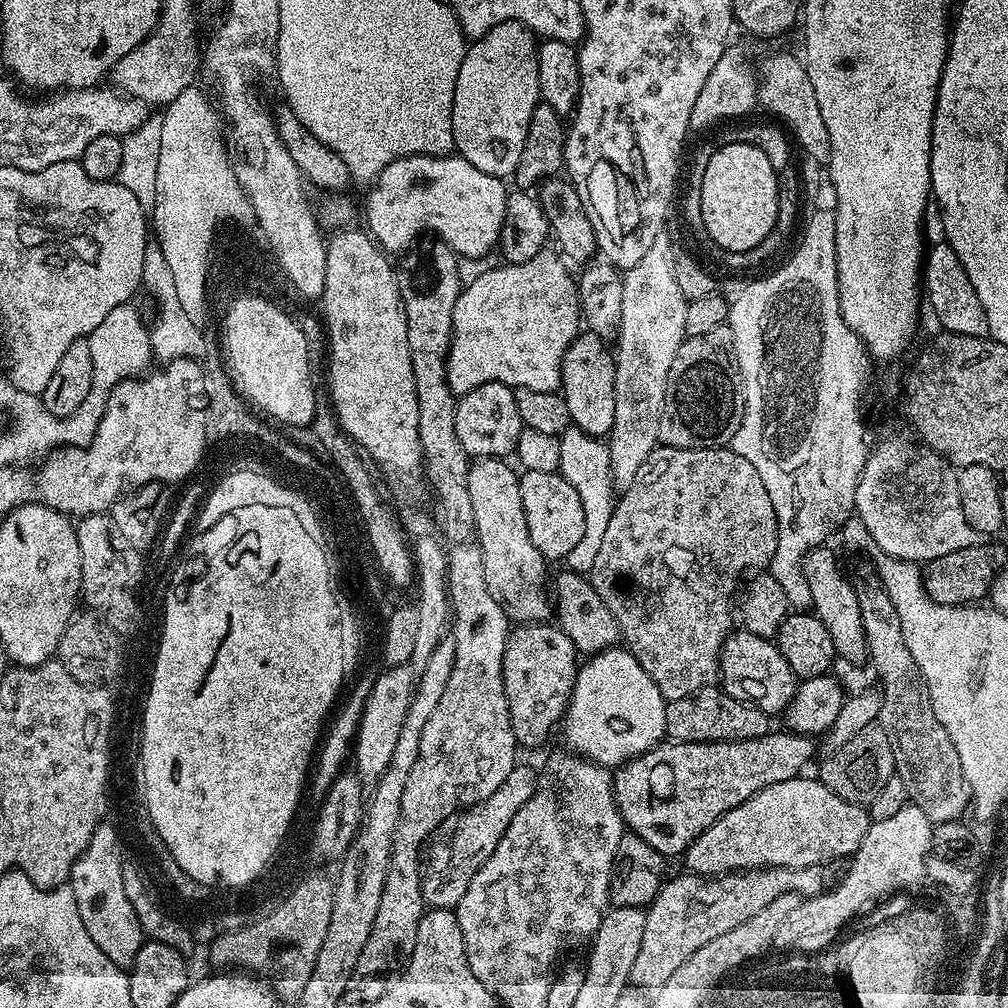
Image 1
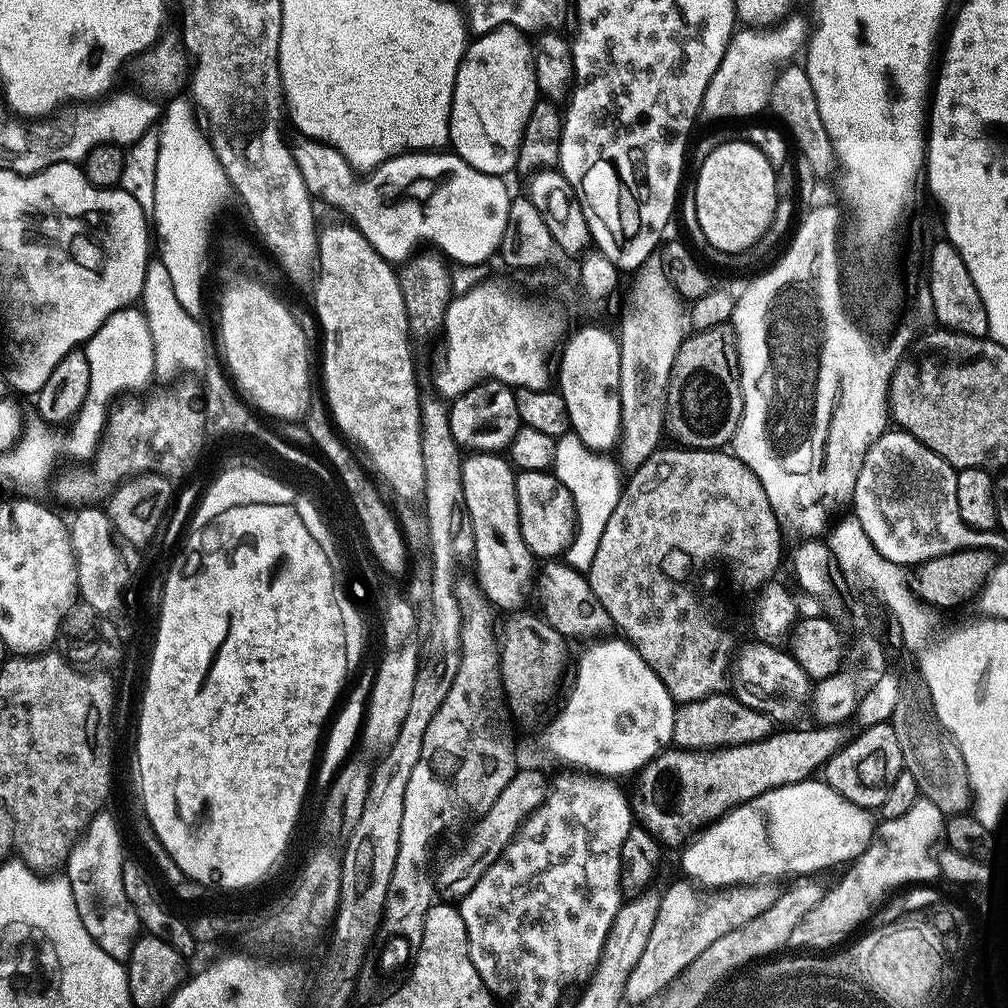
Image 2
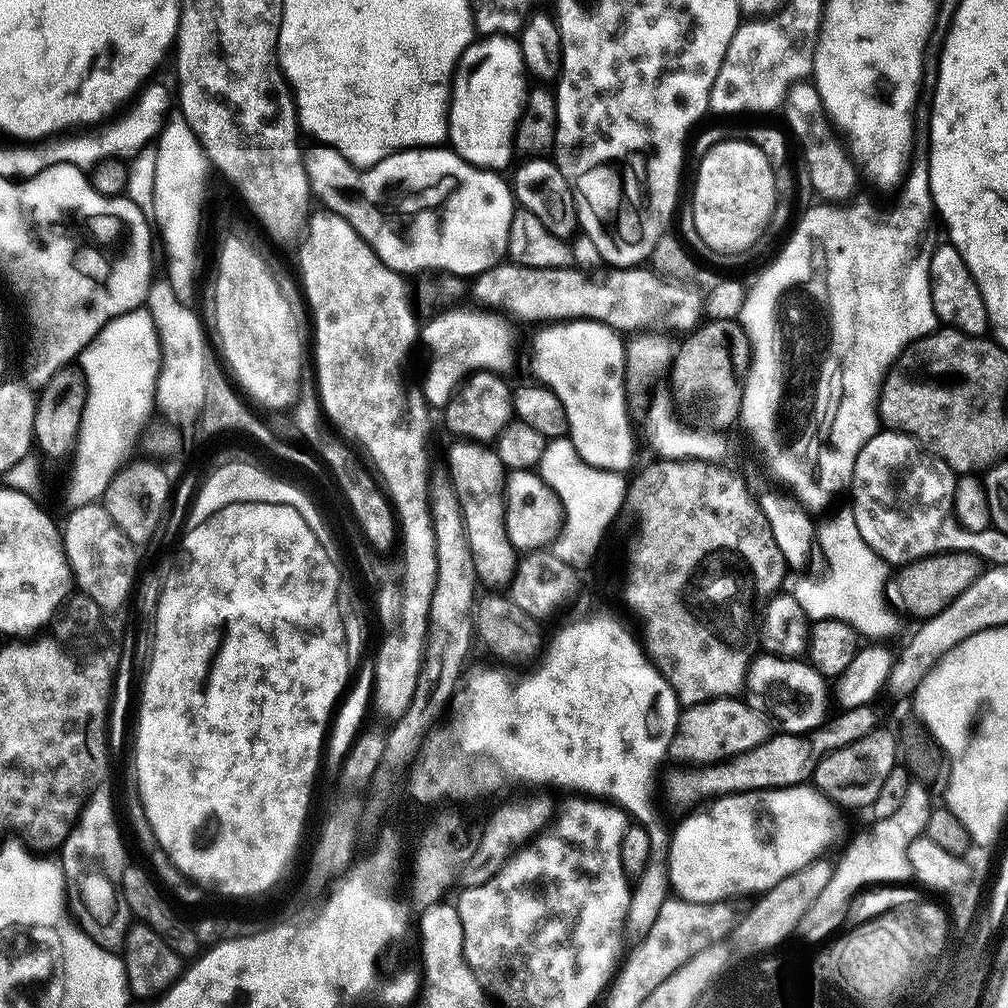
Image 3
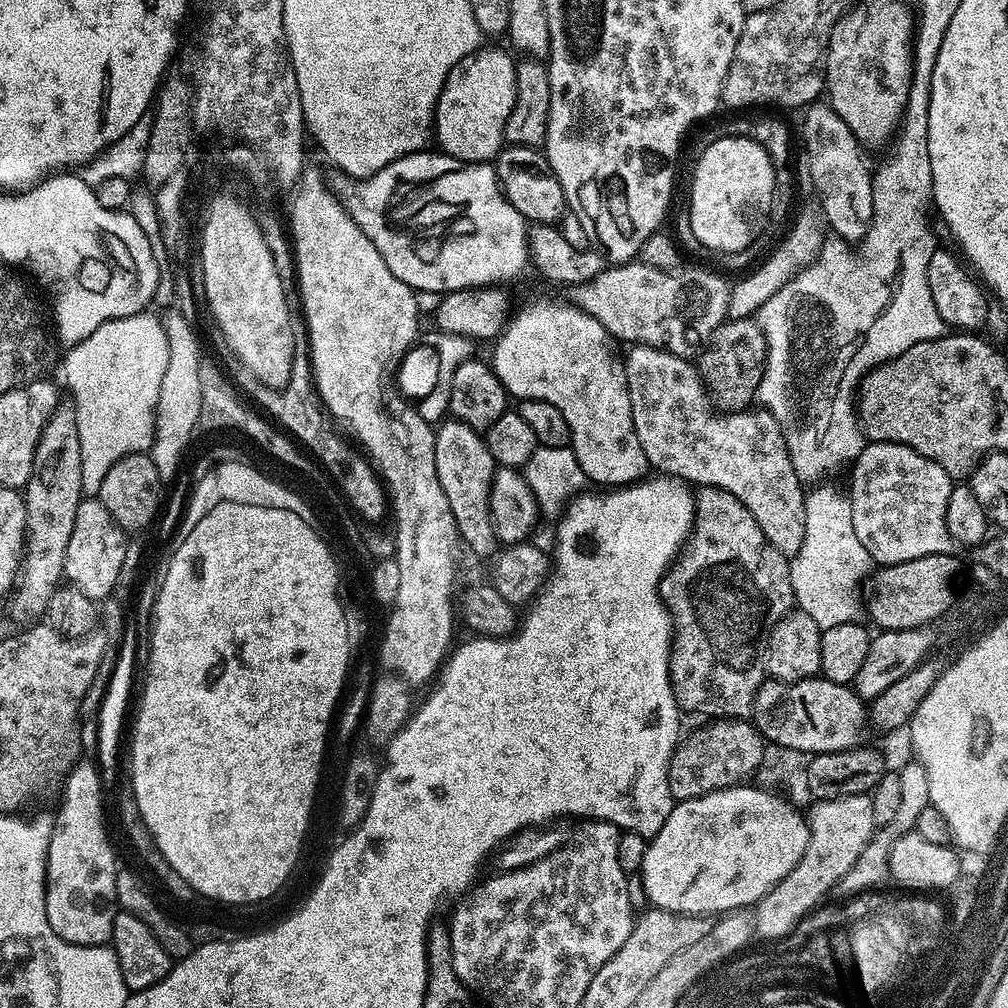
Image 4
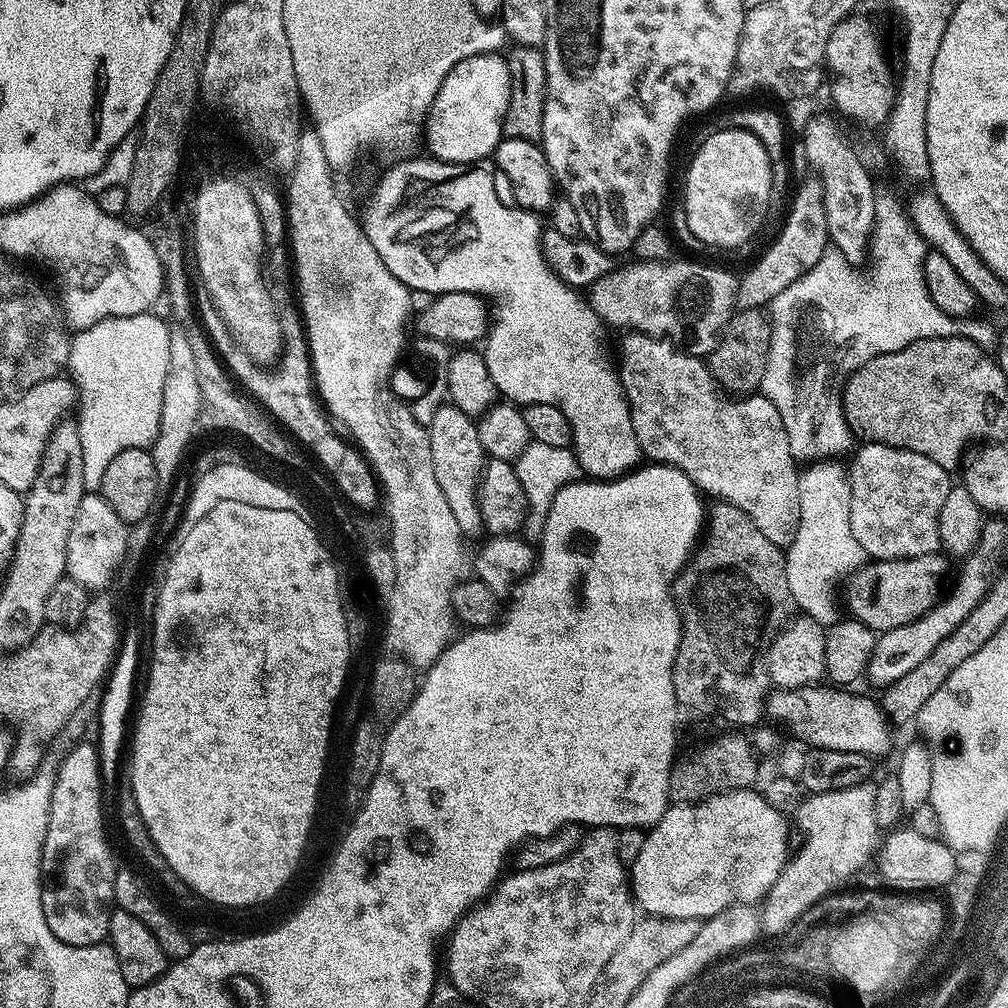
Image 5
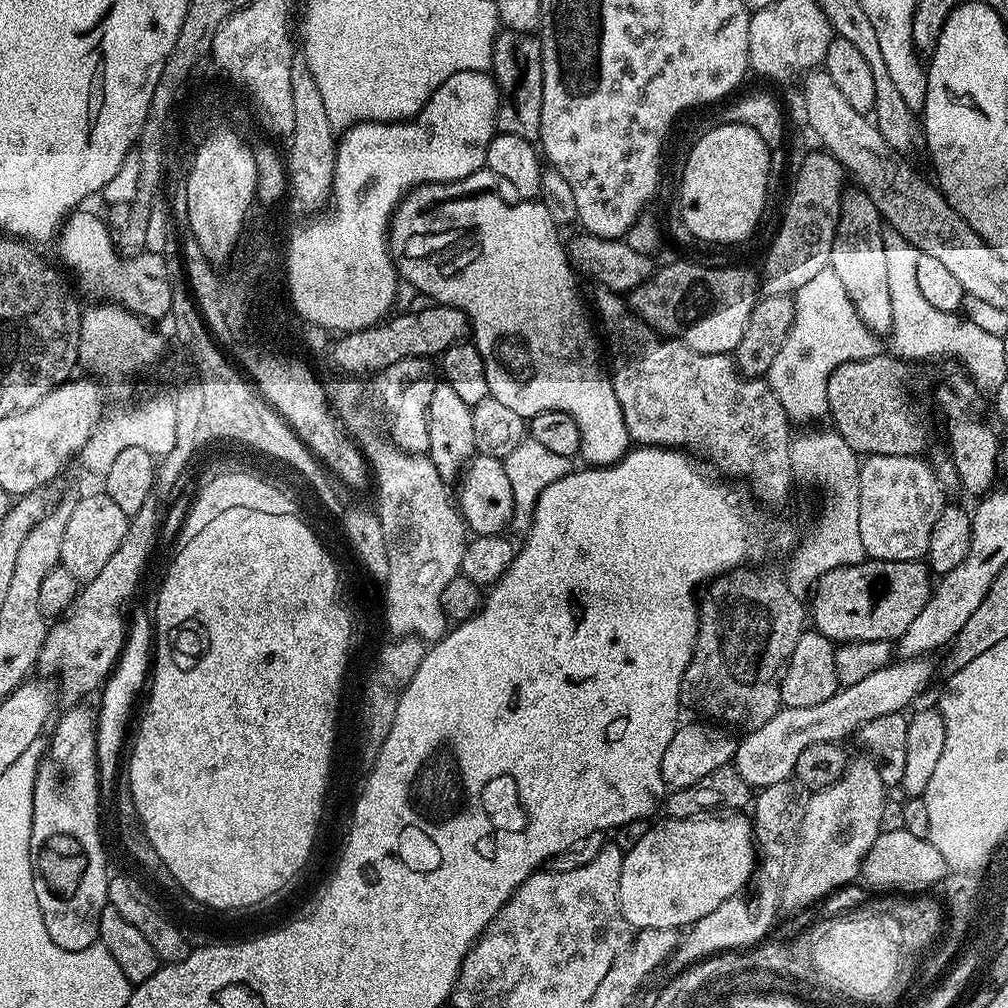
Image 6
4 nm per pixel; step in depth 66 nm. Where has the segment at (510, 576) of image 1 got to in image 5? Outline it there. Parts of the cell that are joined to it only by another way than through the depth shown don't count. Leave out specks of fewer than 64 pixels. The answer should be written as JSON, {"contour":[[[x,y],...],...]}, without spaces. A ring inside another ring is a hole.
{"contour":[[[444,402],[434,414],[427,430],[430,438],[430,458],[434,462],[434,478],[438,478],[438,487],[442,494],[446,494],[446,503],[449,504],[461,532],[479,533],[484,523],[480,517],[478,489],[486,457],[482,450],[482,442],[478,442],[476,420],[462,414],[462,410],[458,410],[450,402]]]}

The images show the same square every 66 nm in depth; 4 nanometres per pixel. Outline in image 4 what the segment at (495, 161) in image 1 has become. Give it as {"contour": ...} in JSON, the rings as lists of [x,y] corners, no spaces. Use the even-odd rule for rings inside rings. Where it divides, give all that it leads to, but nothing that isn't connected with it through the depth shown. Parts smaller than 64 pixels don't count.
{"contour":[[[481,46],[452,67],[436,103],[434,140],[441,153],[465,162],[488,162],[505,143],[506,118],[516,97],[516,66],[500,48]]]}

